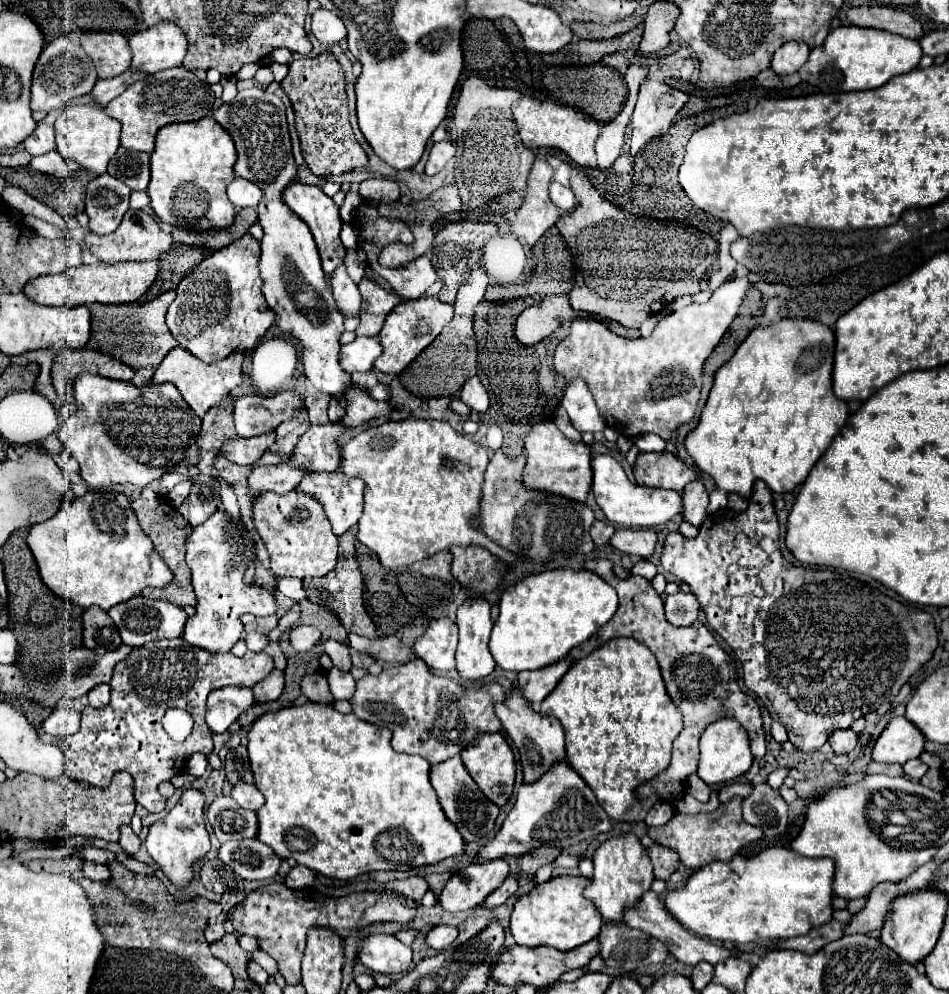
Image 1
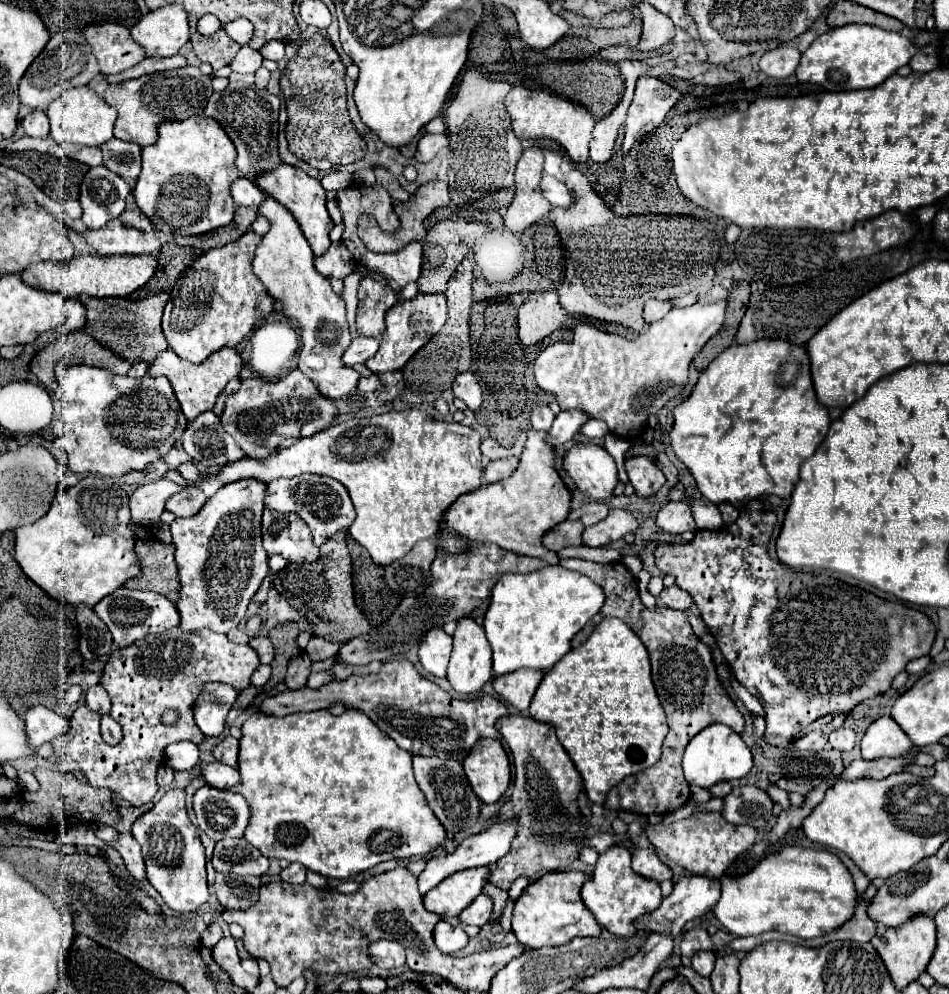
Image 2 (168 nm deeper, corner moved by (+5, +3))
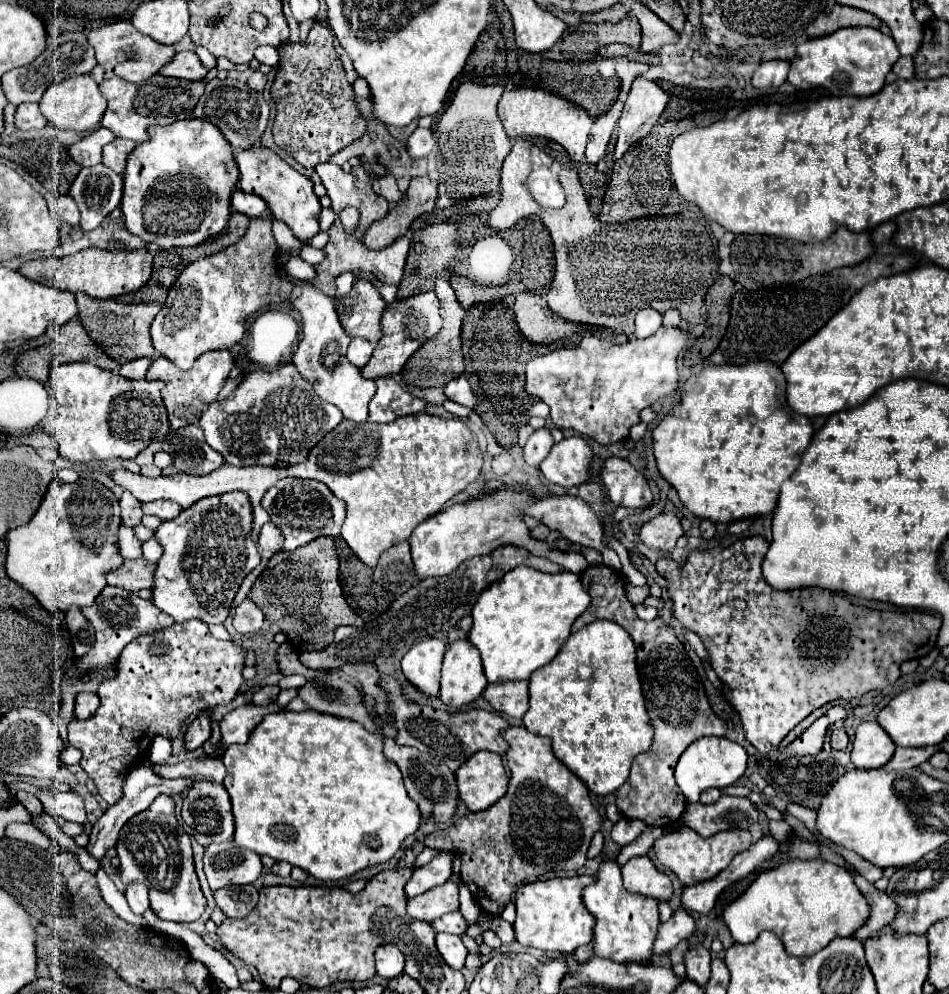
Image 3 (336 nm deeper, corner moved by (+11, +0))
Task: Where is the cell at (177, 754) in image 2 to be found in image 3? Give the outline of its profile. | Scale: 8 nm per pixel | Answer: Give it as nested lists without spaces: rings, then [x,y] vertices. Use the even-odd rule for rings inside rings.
[[[155,736],[151,746],[149,746],[149,760],[153,764],[165,764],[167,758],[171,756],[171,742],[165,736]]]

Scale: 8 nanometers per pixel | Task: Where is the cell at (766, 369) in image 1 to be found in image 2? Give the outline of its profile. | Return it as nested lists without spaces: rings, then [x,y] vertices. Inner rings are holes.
[[[755,339],[725,349],[701,373],[693,393],[675,407],[673,415],[675,425],[669,433],[671,447],[693,473],[697,489],[715,505],[729,501],[735,507],[743,507],[761,495],[789,497],[799,481],[801,463],[815,453],[831,425],[827,407],[815,395],[811,359],[805,345],[785,339]]]

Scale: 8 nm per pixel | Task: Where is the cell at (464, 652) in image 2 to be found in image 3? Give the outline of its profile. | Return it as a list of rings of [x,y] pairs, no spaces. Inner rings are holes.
[[[467,640],[451,644],[443,658],[439,700],[449,708],[471,704],[485,690],[487,680],[481,668],[481,656]]]

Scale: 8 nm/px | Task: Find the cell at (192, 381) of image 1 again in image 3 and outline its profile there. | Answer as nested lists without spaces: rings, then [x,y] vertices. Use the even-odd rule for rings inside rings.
[[[215,350],[215,352],[207,352],[207,354],[199,356],[195,366],[191,370],[187,370],[187,372],[179,370],[175,364],[171,364],[163,356],[153,360],[153,364],[151,364],[149,372],[147,372],[147,378],[165,382],[165,388],[161,390],[161,398],[163,398],[163,404],[167,408],[171,430],[177,430],[181,426],[189,426],[189,424],[199,422],[201,416],[191,416],[191,406],[195,410],[199,410],[197,406],[207,406],[213,400],[217,400],[217,394],[223,388],[223,384],[225,384],[225,380],[227,380],[233,366],[235,366],[235,360],[233,360],[233,354],[229,350]]]

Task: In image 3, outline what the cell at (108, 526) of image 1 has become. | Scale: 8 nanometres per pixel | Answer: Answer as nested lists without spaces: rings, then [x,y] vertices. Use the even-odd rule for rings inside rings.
[[[79,478],[73,484],[53,480],[31,522],[7,532],[7,576],[31,592],[51,612],[67,612],[73,604],[85,608],[93,604],[101,588],[105,588],[105,572],[119,568],[123,562],[117,552],[115,536],[109,536],[119,530],[119,524],[119,500],[101,482],[91,478]]]

